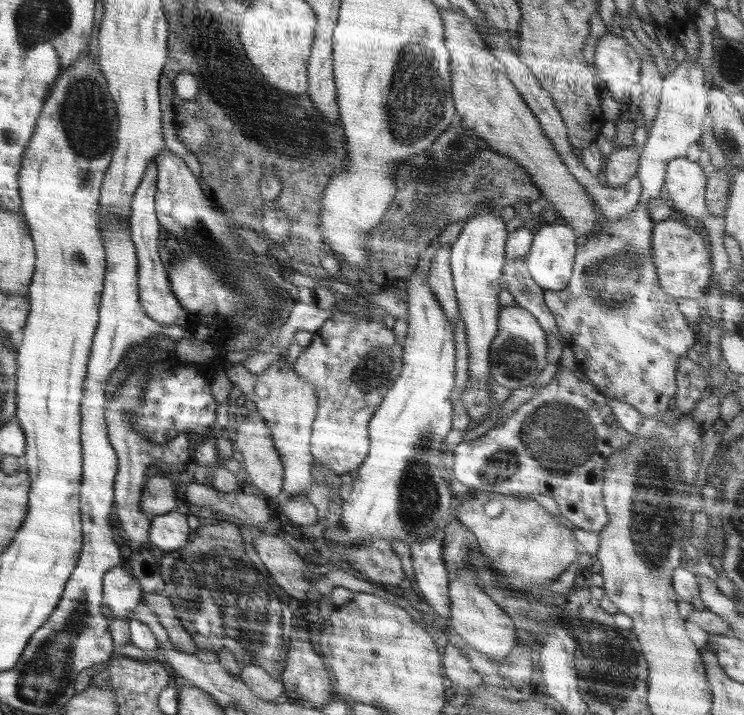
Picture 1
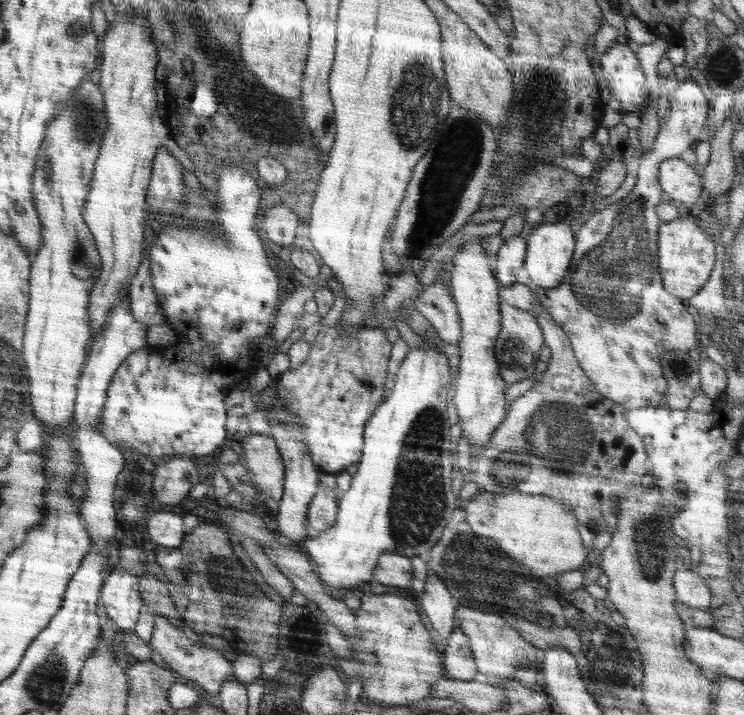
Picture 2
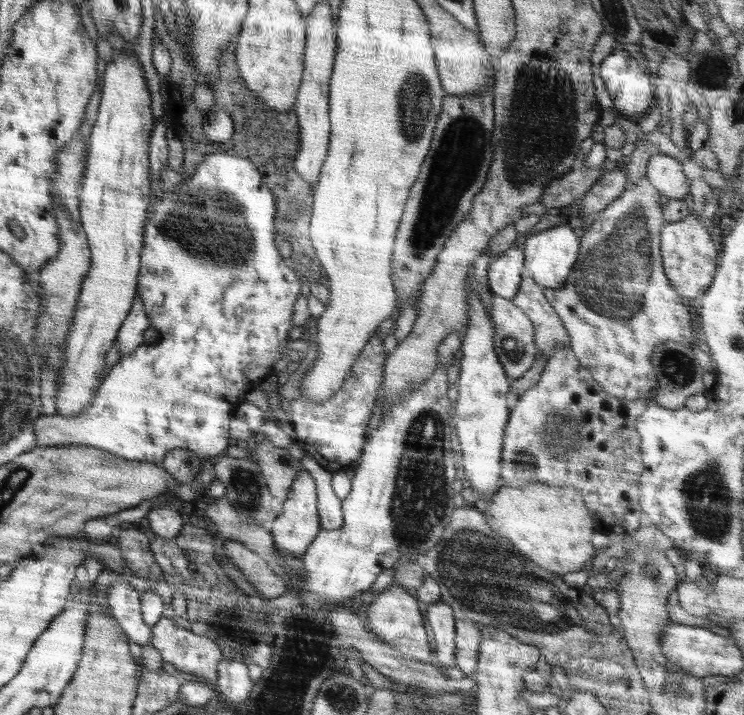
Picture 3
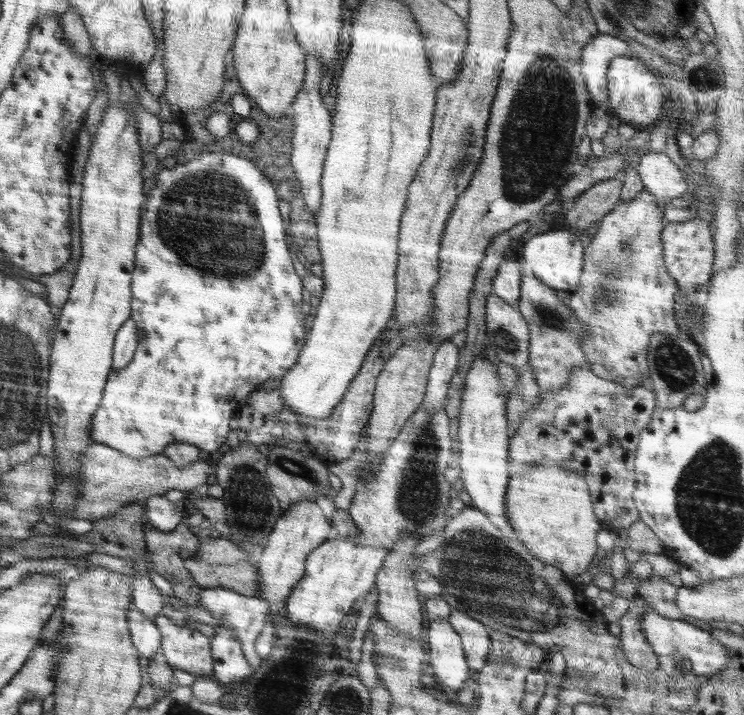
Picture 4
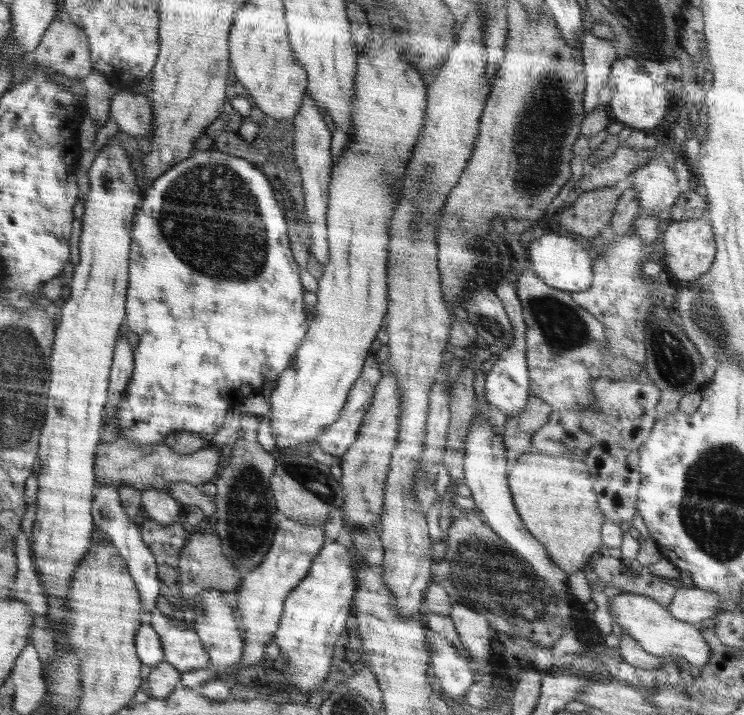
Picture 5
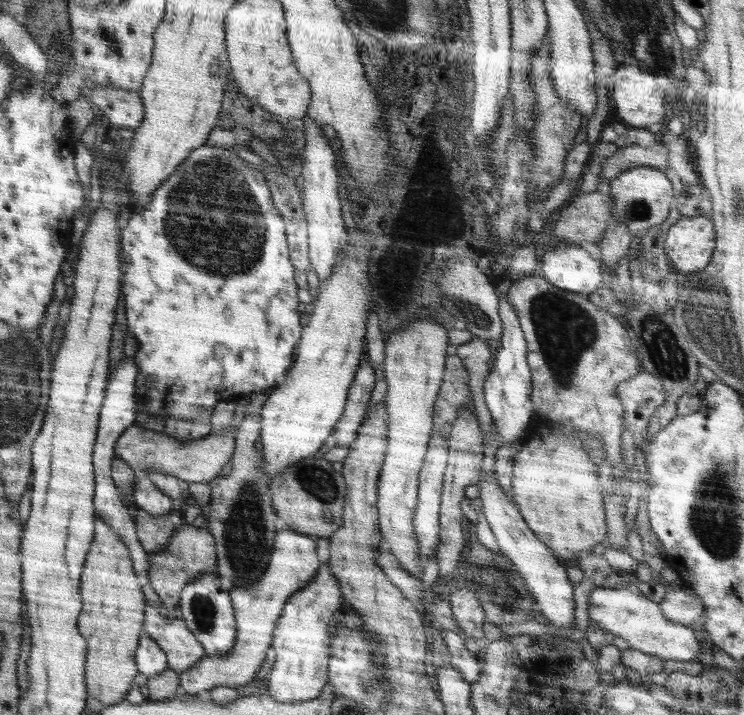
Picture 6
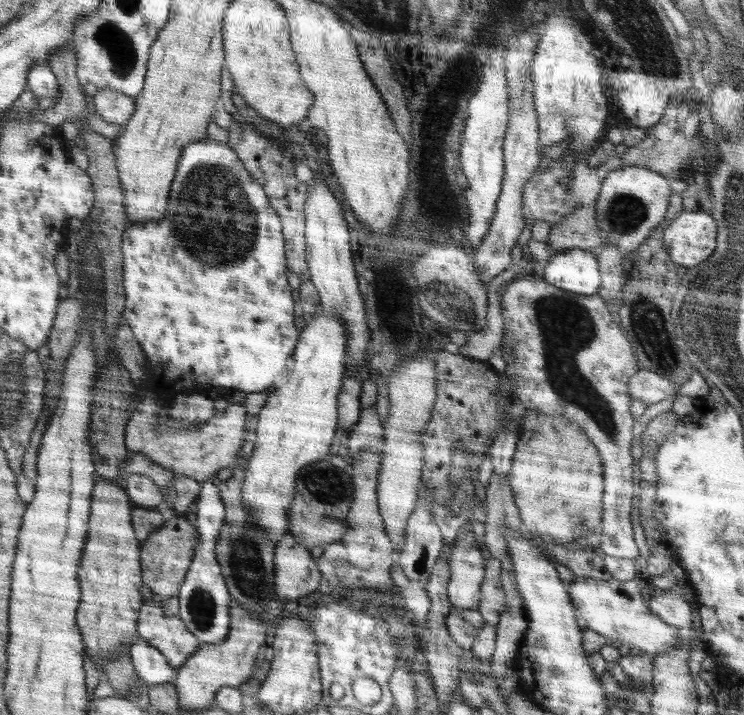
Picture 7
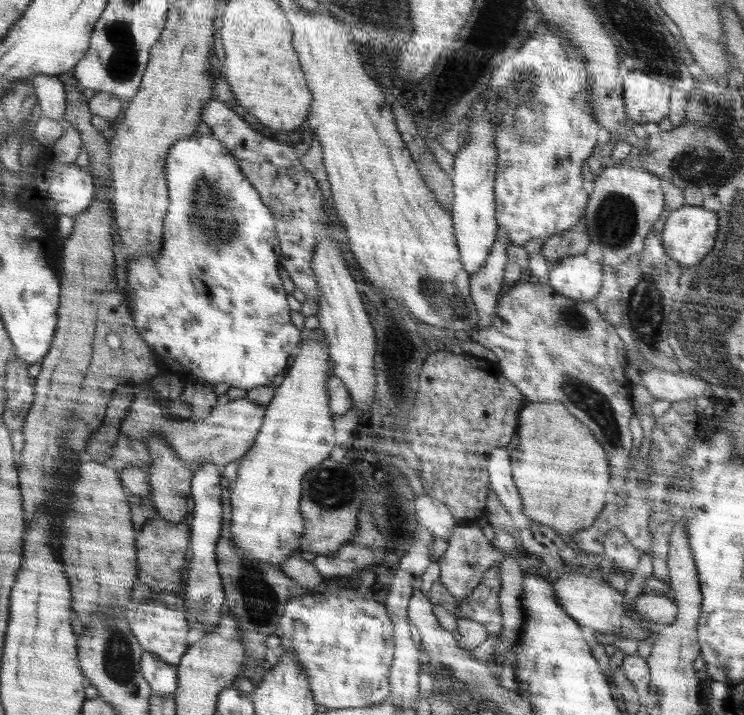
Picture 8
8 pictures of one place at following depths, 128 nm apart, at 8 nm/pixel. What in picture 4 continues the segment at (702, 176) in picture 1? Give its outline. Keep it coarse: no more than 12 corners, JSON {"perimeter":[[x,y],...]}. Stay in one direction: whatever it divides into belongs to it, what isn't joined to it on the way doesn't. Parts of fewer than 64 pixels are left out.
{"perimeter":[[666,153],[638,155],[644,190],[657,202],[689,191]]}

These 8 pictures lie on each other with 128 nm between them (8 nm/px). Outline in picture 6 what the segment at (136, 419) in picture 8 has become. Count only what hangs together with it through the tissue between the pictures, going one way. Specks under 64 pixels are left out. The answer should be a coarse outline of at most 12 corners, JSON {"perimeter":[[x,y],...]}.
{"perimeter":[[240,399],[225,432],[182,442],[138,423],[113,451],[139,476],[189,483],[221,474],[247,413]]}

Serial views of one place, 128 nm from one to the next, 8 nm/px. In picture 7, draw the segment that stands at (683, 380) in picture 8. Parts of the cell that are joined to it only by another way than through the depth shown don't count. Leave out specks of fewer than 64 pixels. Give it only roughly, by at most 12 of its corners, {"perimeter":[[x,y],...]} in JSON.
{"perimeter":[[652,370],[629,378],[631,398],[647,408],[678,392],[681,385]]}

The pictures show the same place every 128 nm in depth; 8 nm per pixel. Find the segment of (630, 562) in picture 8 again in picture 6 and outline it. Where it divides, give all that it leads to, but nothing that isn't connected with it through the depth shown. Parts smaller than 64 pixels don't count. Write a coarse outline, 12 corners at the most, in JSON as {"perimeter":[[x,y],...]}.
{"perimeter":[[529,275],[518,315],[536,412],[594,435],[613,466],[608,550],[628,529],[617,384],[640,373],[626,327]]}

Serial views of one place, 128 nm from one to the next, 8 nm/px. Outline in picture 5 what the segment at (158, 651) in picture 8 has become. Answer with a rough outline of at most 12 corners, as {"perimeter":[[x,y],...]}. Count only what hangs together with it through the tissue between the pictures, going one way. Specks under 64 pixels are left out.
{"perimeter":[[152,609],[166,662],[204,668],[208,652],[188,621]]}

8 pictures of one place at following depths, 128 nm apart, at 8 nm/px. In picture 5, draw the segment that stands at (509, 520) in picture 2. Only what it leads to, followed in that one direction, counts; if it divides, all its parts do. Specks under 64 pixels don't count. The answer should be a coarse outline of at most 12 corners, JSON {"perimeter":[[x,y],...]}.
{"perimeter":[[575,452],[518,456],[524,527],[568,576],[606,519]]}

